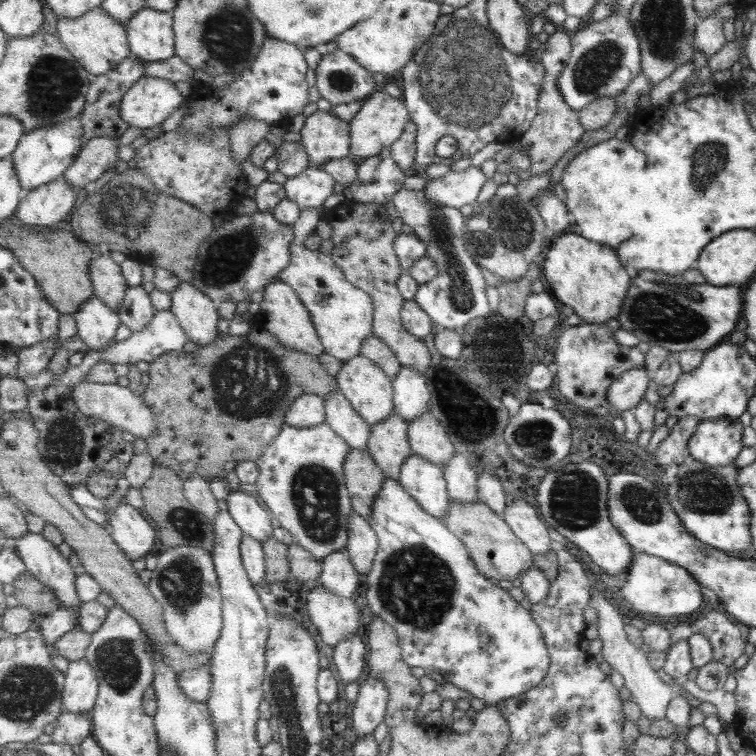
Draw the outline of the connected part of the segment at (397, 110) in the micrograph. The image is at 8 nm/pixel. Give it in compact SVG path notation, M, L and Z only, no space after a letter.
M376 90L350 122L351 149L350 154L358 157L376 157L379 153L388 151L390 146L404 134L405 127L412 120L408 106L403 97L394 98L384 90Z

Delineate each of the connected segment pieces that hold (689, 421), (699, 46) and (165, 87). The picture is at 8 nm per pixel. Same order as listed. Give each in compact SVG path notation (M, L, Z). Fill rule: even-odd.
M697 418L677 419L677 423L669 429L668 435L652 452L651 458L664 467L668 464L680 465L690 456L687 441L698 422Z
M719 6L709 17L701 19L695 25L692 47L703 52L706 57L715 54L725 43L725 37L721 33L721 22L725 18L735 18L732 6Z
M143 76L132 85L124 96L120 115L130 126L143 130L155 128L155 126L163 124L163 120L169 118L183 104L184 99L185 97L181 96L181 92L177 90L173 81Z

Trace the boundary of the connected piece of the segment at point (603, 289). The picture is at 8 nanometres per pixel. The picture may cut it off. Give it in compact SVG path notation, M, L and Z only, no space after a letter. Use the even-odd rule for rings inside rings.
M561 233L546 244L539 267L542 268L543 278L547 280L550 294L561 306L569 306L581 321L599 324L616 318L630 278L624 266L617 262L613 248L585 240L577 234Z

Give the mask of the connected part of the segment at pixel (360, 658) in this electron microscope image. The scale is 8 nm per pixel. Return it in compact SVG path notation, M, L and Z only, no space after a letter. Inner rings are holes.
M355 633L333 648L333 662L343 682L357 682L363 678L368 666L367 645L363 638Z

